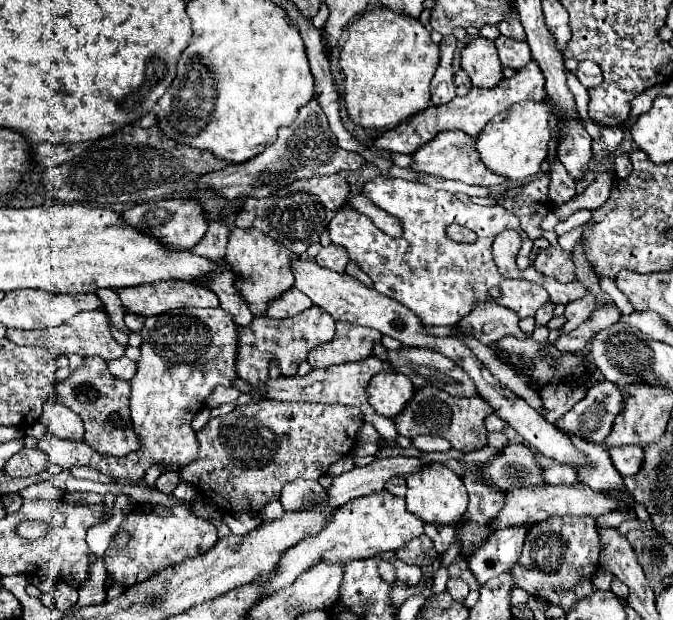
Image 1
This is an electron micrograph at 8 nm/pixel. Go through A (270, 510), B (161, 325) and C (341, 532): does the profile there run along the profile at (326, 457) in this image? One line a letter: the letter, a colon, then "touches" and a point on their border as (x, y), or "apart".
A: touches (266, 505)
B: touches (196, 454)
C: apart

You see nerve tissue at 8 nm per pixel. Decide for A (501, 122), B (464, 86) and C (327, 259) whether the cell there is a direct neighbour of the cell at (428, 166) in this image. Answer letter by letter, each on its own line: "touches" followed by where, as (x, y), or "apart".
A: touches (484, 164)
B: apart
C: apart

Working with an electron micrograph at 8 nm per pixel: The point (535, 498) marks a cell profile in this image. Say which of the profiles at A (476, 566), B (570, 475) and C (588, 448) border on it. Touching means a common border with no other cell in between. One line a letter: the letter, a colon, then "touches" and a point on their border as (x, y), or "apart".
A: touches (509, 526)
B: touches (562, 484)
C: touches (593, 489)

